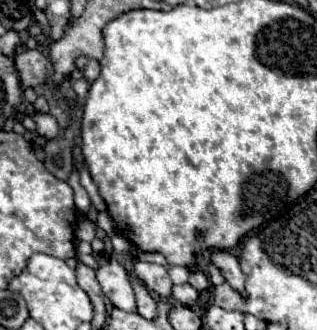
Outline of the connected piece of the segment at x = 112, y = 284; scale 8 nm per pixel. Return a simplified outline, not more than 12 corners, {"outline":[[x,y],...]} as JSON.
{"outline":[[112,259],[96,271],[114,307],[136,313],[130,277]]}

